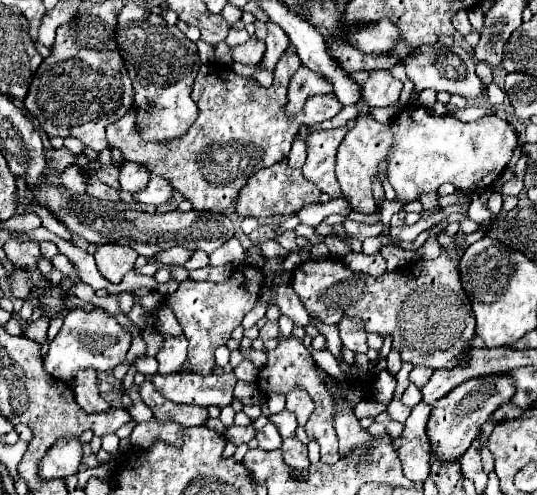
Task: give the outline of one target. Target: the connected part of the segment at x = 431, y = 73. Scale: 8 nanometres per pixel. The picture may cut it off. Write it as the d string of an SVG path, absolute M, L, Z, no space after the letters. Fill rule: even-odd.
M440 42L430 44L430 46L422 46L420 54L416 58L412 58L412 56L406 58L406 64L408 64L406 76L414 82L412 98L414 98L416 92L432 88L436 92L446 90L450 94L458 94L458 96L464 96L468 100L474 100L474 98L480 98L486 90L484 82L474 72L474 58L466 50L462 50L460 46L448 48L448 46L442 46Z

